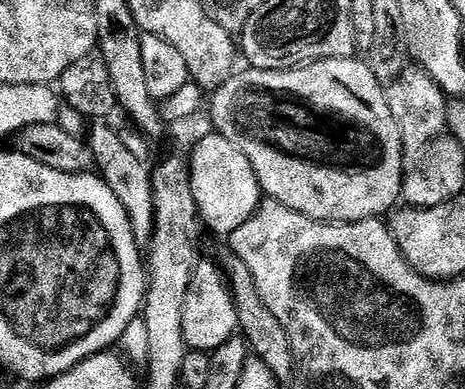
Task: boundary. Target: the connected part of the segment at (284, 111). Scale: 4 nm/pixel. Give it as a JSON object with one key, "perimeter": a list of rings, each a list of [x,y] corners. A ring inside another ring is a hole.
{"perimeter":[[[350,57],[347,59],[318,59],[316,63],[307,63],[300,67],[293,67],[289,71],[255,71],[242,70],[228,79],[218,91],[212,92],[213,99],[213,123],[220,134],[234,140],[250,139],[247,154],[253,171],[257,174],[257,180],[261,182],[261,190],[274,203],[281,203],[287,209],[298,211],[300,215],[306,215],[309,219],[319,219],[322,223],[358,223],[364,219],[375,219],[384,216],[394,210],[395,204],[401,199],[401,184],[403,182],[403,166],[401,167],[401,137],[397,134],[397,122],[391,117],[389,100],[386,88],[375,77],[375,73],[369,68],[364,58]],[[329,111],[341,123],[354,123],[357,127],[365,127],[369,135],[329,135],[329,127],[325,124],[325,118]]]}

